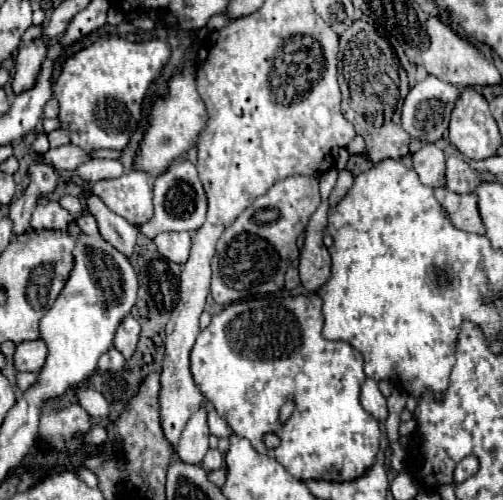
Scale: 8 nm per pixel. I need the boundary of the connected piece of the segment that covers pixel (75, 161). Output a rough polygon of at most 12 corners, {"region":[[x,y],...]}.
{"region":[[65,144],[51,148],[45,162],[57,170],[77,170],[91,152]]}

